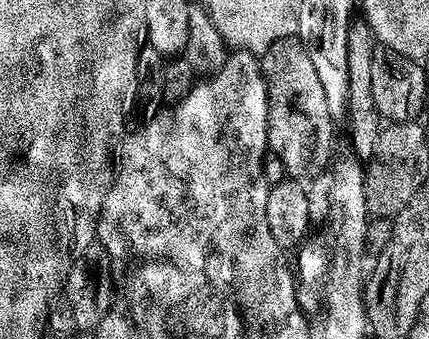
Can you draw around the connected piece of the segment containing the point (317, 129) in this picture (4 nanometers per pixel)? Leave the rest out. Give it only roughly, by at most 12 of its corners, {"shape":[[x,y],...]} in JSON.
{"shape":[[297,37],[260,56],[267,147],[286,176],[326,174],[335,116]]}

